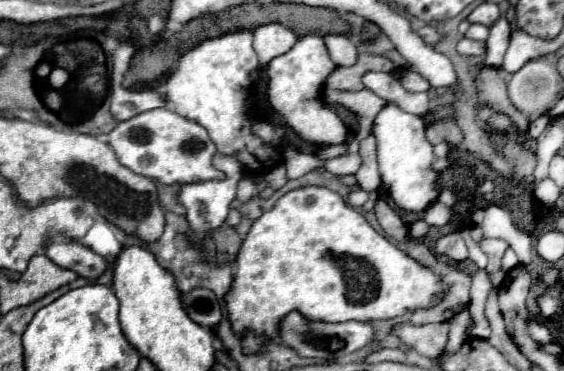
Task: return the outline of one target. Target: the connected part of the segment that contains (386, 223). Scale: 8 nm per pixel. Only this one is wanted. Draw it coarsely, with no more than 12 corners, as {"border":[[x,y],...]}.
{"border":[[378,191],[374,213],[380,227],[396,241],[410,241],[408,227]]}

